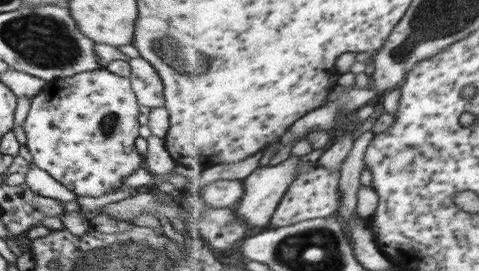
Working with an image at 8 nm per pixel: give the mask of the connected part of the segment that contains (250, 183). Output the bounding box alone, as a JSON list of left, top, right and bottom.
[236,150,325,226]

